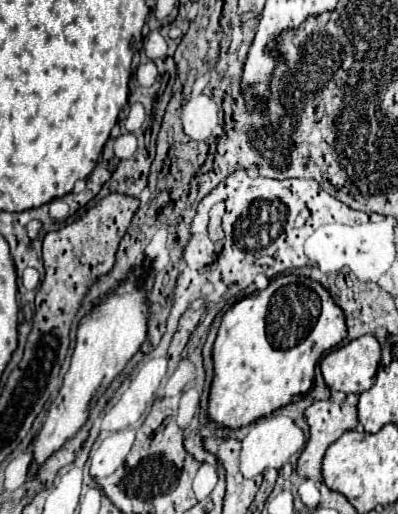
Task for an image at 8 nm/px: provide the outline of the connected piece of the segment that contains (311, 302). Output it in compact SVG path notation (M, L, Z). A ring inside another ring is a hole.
M290 274L270 280L266 290L242 298L222 316L222 324L212 348L214 378L208 396L208 418L224 428L242 428L290 404L294 396L308 394L314 384L314 368L318 358L340 344L344 336L347 336L347 326L342 308L336 306L330 294L318 282Z

